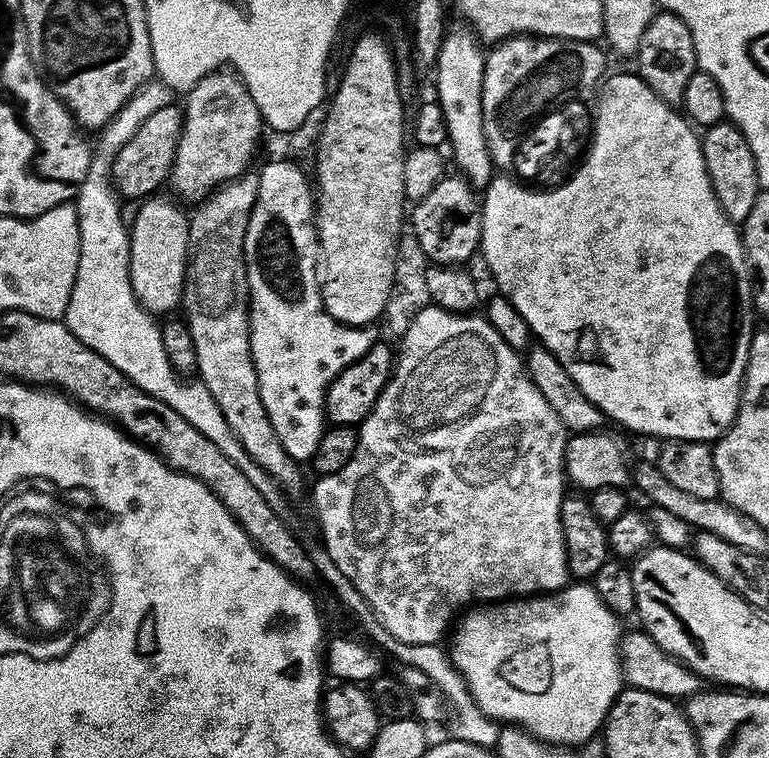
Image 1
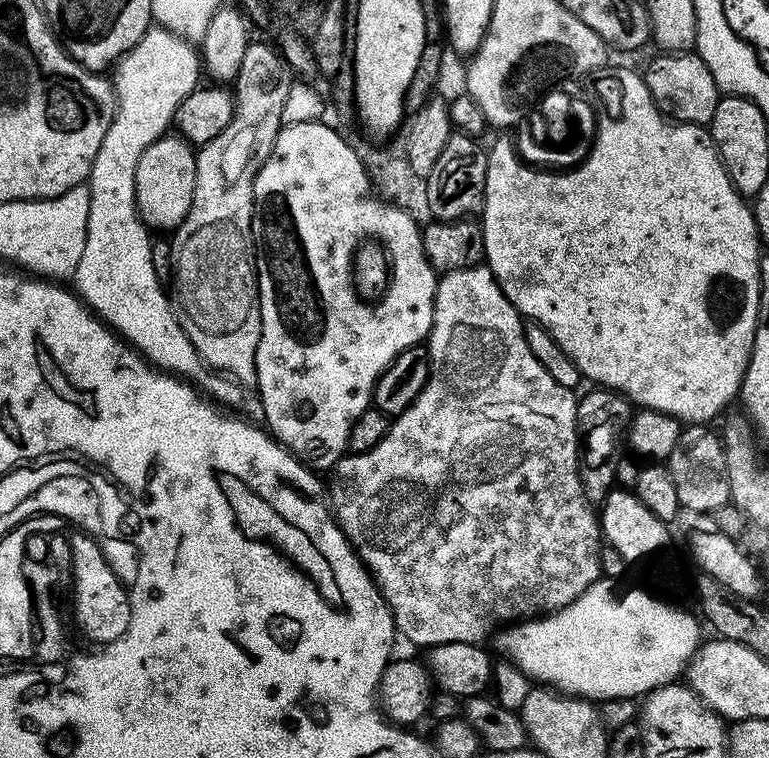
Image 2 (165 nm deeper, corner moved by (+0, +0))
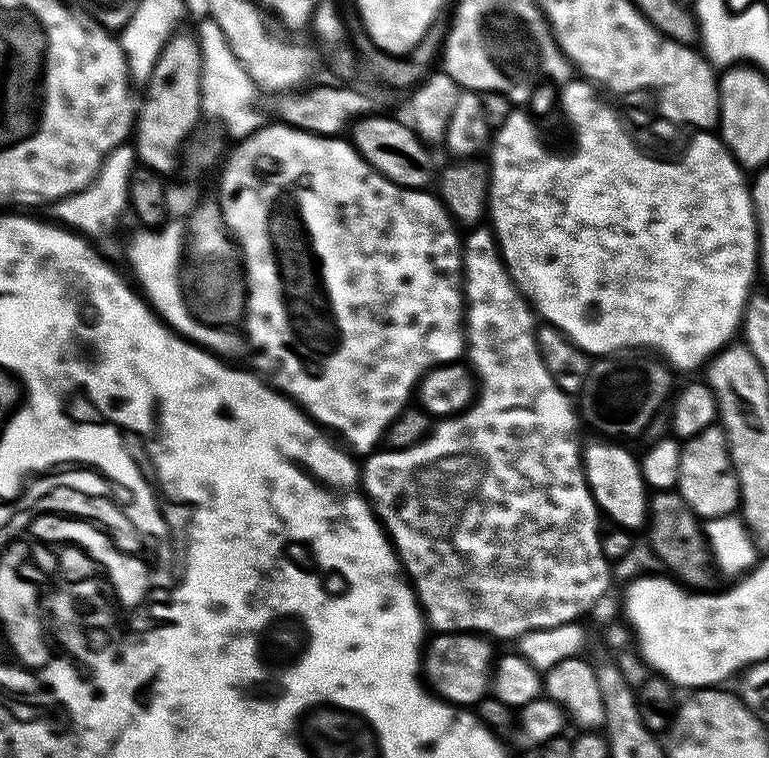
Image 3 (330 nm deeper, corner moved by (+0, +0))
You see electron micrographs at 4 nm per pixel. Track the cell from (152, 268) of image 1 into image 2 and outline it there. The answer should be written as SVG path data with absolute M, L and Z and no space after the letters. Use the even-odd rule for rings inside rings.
M165 134L146 146L146 154L138 158L138 170L134 173L134 198L136 210L145 225L172 224L178 226L190 210L194 198L194 174L196 152L179 134Z

